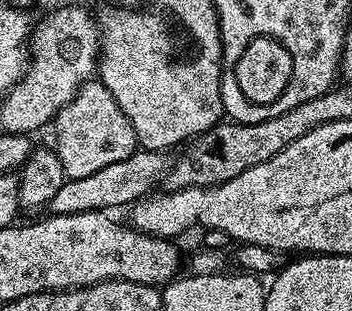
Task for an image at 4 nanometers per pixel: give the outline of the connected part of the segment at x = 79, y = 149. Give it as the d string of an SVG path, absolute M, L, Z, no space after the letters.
M100 80L85 82L74 94L74 99L64 108L60 108L54 117L53 149L58 151L60 164L64 164L67 179L80 176L92 176L92 172L100 172L107 164L116 164L119 160L128 160L134 151L139 149L138 137L124 112L120 112L120 104L112 100L112 92Z

